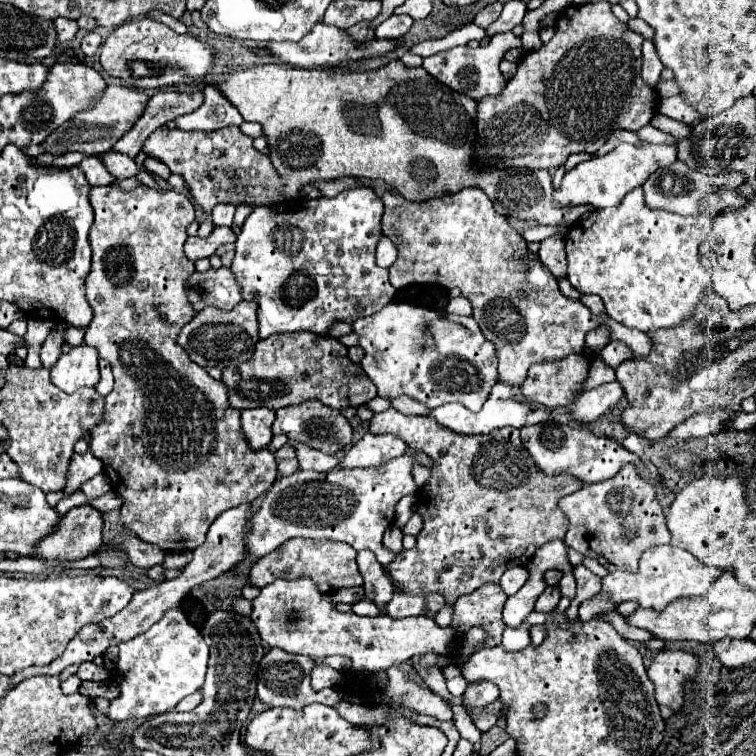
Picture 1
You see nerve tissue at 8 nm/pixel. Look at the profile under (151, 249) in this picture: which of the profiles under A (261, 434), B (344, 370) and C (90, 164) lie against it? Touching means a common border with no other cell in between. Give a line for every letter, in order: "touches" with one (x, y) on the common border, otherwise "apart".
A: touches (245, 439)
B: touches (228, 396)
C: touches (101, 185)

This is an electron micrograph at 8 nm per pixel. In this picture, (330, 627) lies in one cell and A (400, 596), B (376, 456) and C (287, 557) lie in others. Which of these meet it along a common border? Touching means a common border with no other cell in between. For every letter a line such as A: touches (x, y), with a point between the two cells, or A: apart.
A: touches (402, 618)
B: apart
C: touches (298, 576)

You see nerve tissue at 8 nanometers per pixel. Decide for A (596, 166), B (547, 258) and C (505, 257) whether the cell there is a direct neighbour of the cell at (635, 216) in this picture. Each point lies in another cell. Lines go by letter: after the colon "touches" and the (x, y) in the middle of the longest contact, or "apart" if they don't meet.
A: touches (621, 201)
B: touches (565, 254)
C: touches (624, 324)

